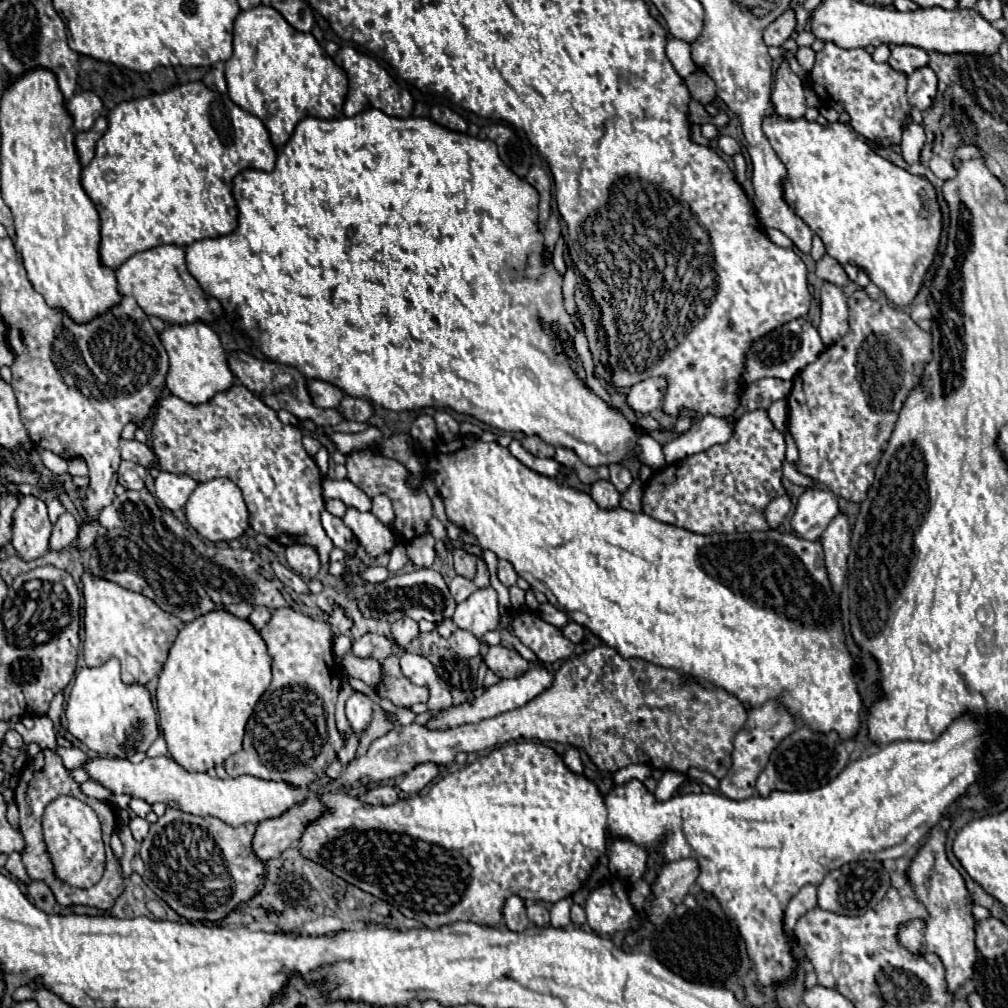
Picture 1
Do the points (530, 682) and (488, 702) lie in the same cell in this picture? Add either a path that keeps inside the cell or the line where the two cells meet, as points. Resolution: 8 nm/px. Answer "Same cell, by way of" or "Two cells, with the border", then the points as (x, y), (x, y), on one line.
Same cell, by way of (516, 692)

